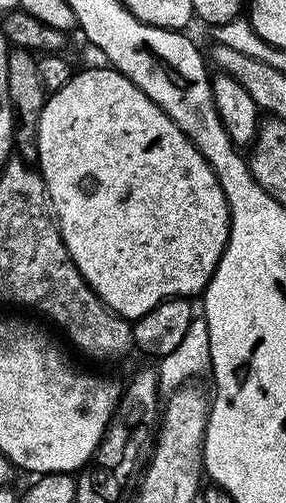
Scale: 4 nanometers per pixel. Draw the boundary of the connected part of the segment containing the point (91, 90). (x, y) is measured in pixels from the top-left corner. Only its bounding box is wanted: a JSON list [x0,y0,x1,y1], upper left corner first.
[37,66,231,321]

